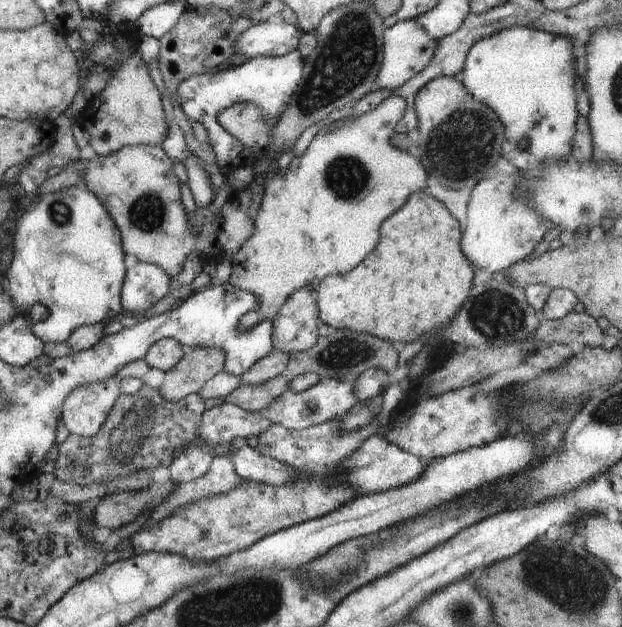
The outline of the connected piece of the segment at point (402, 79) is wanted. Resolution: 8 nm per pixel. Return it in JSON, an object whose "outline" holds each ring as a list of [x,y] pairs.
{"outline":[[[416,19],[397,21],[392,27],[386,28],[383,32],[383,62],[376,79],[378,90],[392,91],[392,89],[404,85],[412,77],[416,77],[425,67],[430,65],[430,61],[436,53],[438,42],[418,25]]]}

